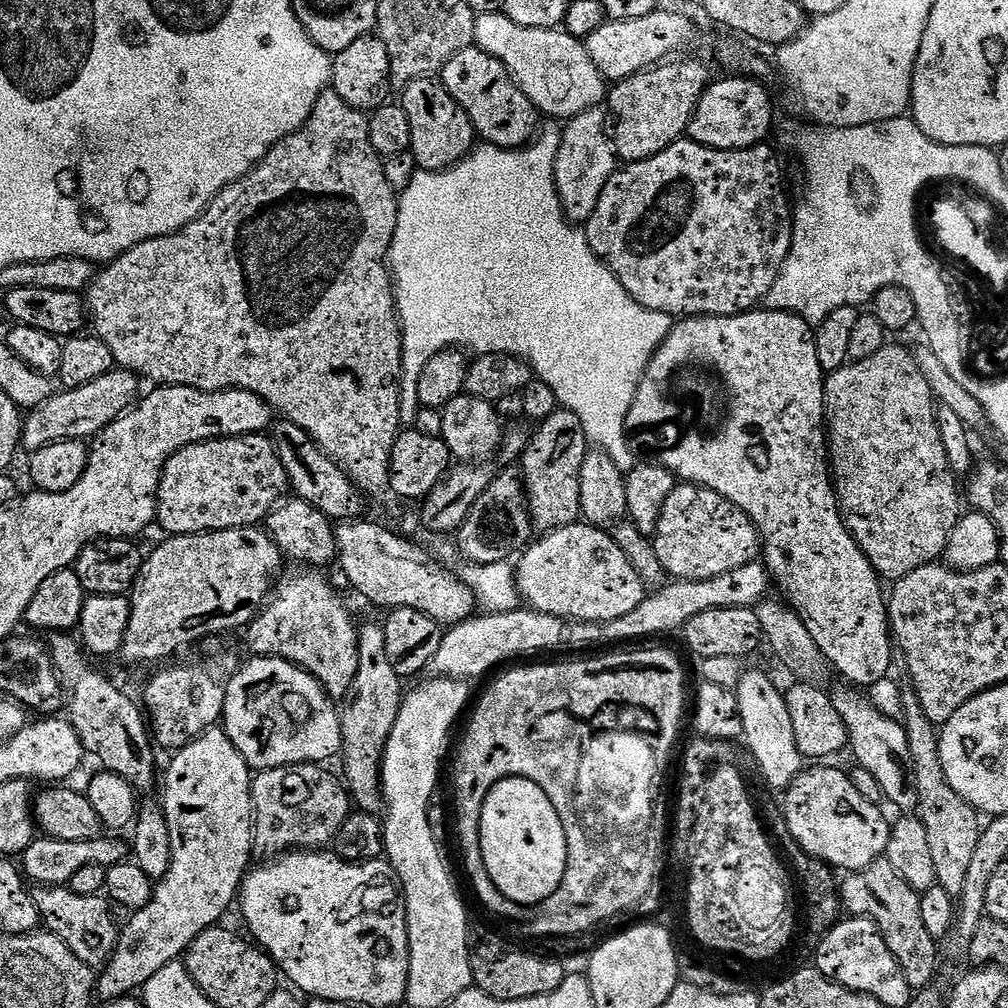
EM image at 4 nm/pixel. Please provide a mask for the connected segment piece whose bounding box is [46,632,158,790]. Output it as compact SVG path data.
M53 632L47 637L46 647L60 691L66 700L68 696L66 719L76 731L85 753L89 757L97 756L103 771L122 777L134 790L152 788L155 784L157 787L156 756L152 753L150 728L141 705L137 701L136 705L118 685L111 684L102 673L88 665L89 657L75 635Z

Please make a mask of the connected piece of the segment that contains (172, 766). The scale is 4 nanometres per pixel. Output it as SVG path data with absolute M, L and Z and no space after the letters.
M217 726L207 728L205 732L198 737L197 740L191 740L185 748L179 749L175 753L176 756L168 764L168 773L163 773L162 788L164 784L164 800L162 799L162 807L166 814L166 826L170 826L170 866L166 870L166 874L152 889L152 901L144 908L137 908L131 913L132 921L128 925L123 925L122 931L119 933L116 948L113 949L112 955L108 957L103 965L102 971L99 973L98 979L95 981L94 988L98 993L101 1001L119 1000L127 997L129 994L135 993L142 989L144 983L172 961L179 961L187 951L189 945L194 942L194 938L198 934L202 934L207 928L215 928L221 923L220 920L228 912L228 907L233 907L234 901L237 899L240 891L240 885L244 883L246 873L249 871L250 865L253 863L252 852L254 853L254 813L252 811L252 778L253 769L248 767L248 763L242 758L242 754L238 754L238 750L234 746L234 742L230 742L230 738L225 734L223 727Z

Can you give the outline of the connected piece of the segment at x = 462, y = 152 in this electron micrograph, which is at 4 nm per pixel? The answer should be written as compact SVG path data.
M432 78L411 80L403 85L402 92L402 105L410 122L410 156L420 163L419 167L425 172L442 172L459 164L478 140L466 110L462 110L443 84Z

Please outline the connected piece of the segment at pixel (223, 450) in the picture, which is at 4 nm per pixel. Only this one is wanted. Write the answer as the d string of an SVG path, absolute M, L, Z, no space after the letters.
M267 435L255 436L225 436L223 440L203 440L185 448L179 448L169 460L164 463L164 472L160 476L160 488L156 492L156 520L165 528L168 536L194 536L198 532L221 532L227 528L250 528L264 522L270 511L289 495L290 485L288 475L274 450L271 439Z

